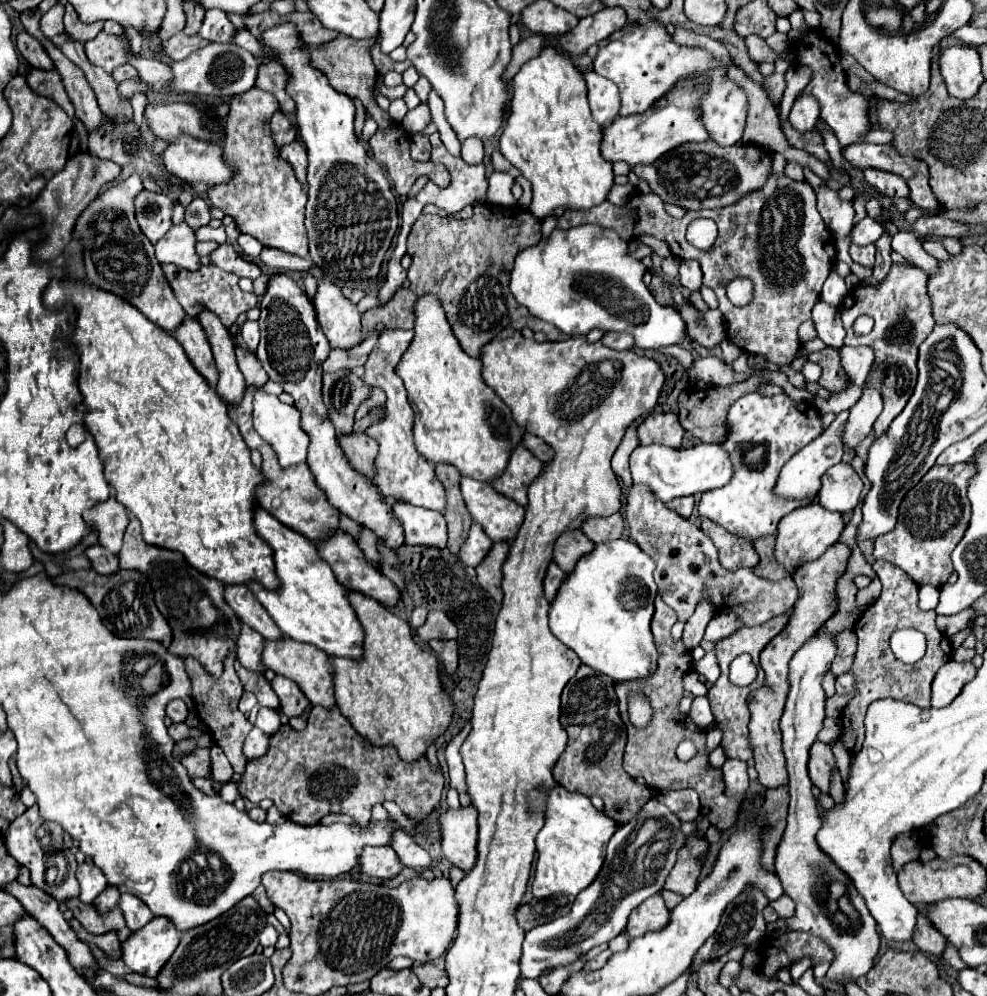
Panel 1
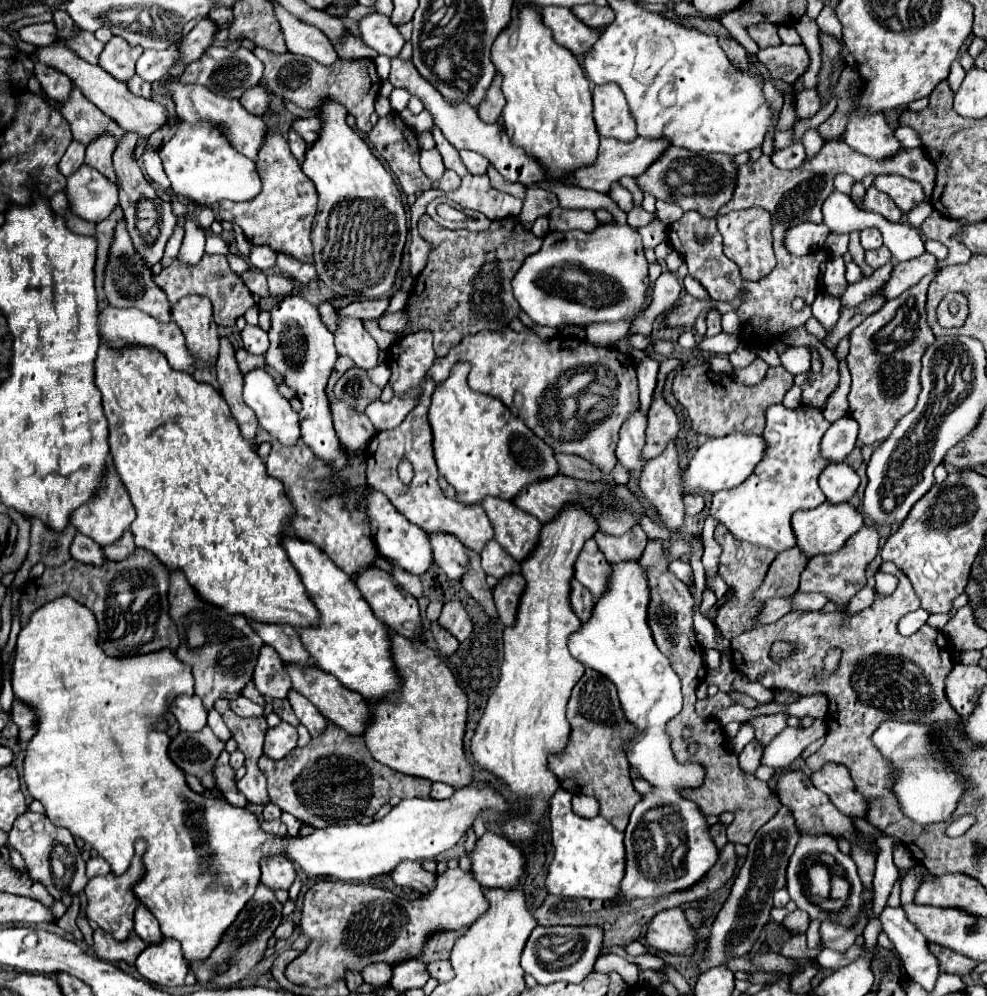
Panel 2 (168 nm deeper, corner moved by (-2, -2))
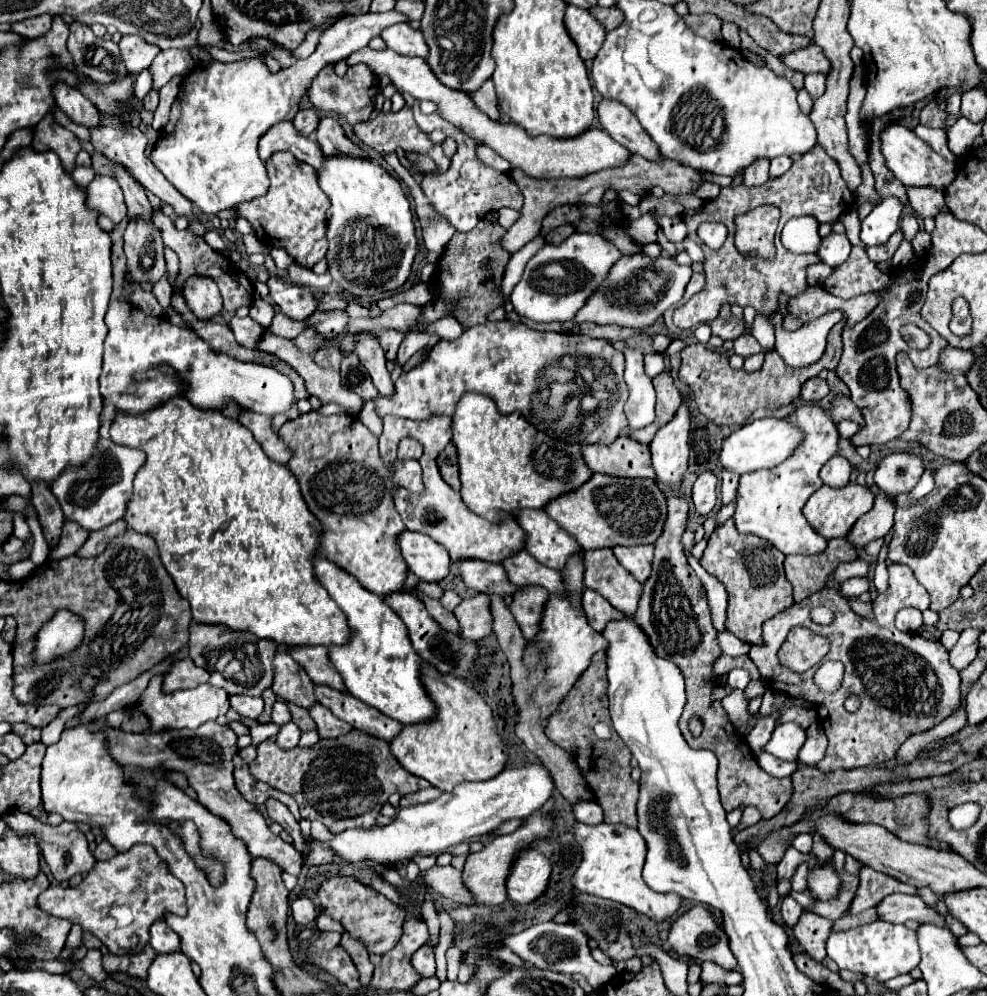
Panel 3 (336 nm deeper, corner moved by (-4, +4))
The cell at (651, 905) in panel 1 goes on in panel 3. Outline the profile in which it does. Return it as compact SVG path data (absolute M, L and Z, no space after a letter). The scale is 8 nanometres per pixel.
M692 906L690 910L686 910L684 914L680 914L668 928L668 944L674 952L678 954L688 954L692 958L696 958L698 962L710 960L716 962L718 966L732 970L736 968L736 958L728 946L728 938L726 934L718 928L718 922L712 918L712 914L704 908L704 906Z

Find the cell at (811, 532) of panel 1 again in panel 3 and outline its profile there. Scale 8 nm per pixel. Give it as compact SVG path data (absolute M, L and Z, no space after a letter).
M848 484L848 486L840 488L840 490L838 488L830 488L830 486L822 486L806 502L804 516L810 522L810 526L820 536L824 536L826 540L830 540L830 538L844 538L844 536L848 536L848 532L854 526L854 522L872 508L872 504L874 504L874 494L868 488L864 488L864 486Z

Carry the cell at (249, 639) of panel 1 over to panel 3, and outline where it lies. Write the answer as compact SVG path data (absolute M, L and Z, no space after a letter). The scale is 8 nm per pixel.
M278 650L274 654L272 666L274 666L272 690L276 696L294 702L302 708L310 708L316 702L312 692L314 682L310 682L306 672L290 658L286 650Z

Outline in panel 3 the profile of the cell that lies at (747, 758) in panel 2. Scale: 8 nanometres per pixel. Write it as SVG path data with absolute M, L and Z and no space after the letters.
M766 718L766 720L760 720L760 722L754 726L754 730L746 736L748 748L750 748L756 756L758 756L758 754L764 750L764 746L768 744L768 740L770 740L774 728L776 728L776 720Z

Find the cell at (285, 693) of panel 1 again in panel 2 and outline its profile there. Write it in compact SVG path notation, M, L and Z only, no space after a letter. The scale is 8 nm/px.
M290 692L288 696L292 708L294 708L294 714L298 716L298 720L308 728L308 732L312 734L312 738L318 738L324 730L326 730L326 724L328 720L318 712L318 708L314 704L310 704L310 700L306 700L302 694L298 692Z

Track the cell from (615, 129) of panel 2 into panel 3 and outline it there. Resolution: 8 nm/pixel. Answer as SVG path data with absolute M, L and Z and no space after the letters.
M602 98L602 102L598 104L598 120L600 126L632 154L640 154L648 160L660 158L658 146L652 142L652 138L648 138L646 130L640 126L632 110L628 110L628 106L624 106L622 102Z

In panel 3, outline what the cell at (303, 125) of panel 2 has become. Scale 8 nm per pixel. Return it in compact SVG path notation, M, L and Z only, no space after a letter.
M330 116L320 118L318 128L316 128L316 142L320 144L324 154L340 152L340 154L360 154L360 156L364 154L366 156L364 150L360 150L352 140L344 136L344 130L338 124L338 120Z

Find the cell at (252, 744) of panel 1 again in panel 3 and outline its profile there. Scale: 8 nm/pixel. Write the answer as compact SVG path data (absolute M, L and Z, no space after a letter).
M288 722L284 726L280 726L280 732L276 734L276 744L284 750L290 750L290 748L296 748L298 742L300 742L300 728L294 724L294 722Z

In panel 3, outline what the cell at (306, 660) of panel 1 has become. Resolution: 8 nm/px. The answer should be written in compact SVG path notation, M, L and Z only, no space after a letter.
M314 684L314 686L316 686L316 700L328 710L332 710L334 716L348 722L356 730L362 730L382 740L392 740L400 732L402 728L400 722L396 722L394 718L388 718L380 710L354 698L352 694L334 690L330 686L320 686L320 684Z

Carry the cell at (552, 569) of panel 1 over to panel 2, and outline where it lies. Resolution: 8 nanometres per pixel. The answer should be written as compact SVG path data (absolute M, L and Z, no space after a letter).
M574 580L574 584L572 584L570 602L572 602L572 608L574 608L576 616L578 616L582 622L588 622L590 616L592 616L596 598L594 598L594 596L592 596L592 594L590 594L578 580Z

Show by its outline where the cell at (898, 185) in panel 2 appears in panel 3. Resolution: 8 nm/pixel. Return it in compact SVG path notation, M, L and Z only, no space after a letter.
M908 186L906 194L912 210L922 218L934 218L938 212L948 210L944 204L944 194L934 186Z

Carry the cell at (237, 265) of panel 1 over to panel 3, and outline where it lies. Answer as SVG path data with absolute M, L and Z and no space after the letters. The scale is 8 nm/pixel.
M270 276L266 284L270 288L270 298L288 318L306 320L314 314L316 300L308 288L294 286L288 278L284 280L280 276Z

